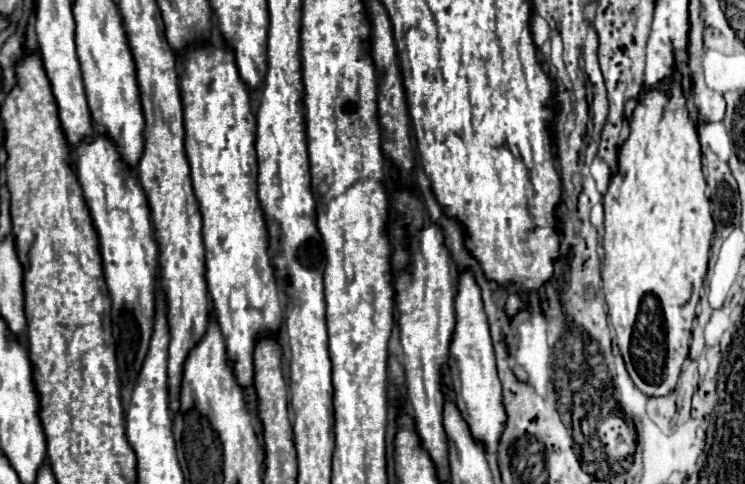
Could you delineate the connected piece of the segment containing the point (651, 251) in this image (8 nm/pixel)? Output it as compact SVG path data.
M674 74L672 78L664 80L664 90L652 90L644 94L644 100L636 104L632 118L630 118L630 136L628 140L620 146L620 168L618 174L610 180L608 192L604 194L604 212L606 212L606 220L604 220L604 262L602 262L602 290L606 294L606 304L610 308L610 322L614 326L616 332L616 344L622 352L622 358L626 362L628 372L632 374L632 380L636 384L636 388L640 388L646 396L666 396L666 378L672 378L672 390L676 386L676 380L680 376L682 364L688 358L688 342L690 342L690 330L692 330L692 320L696 318L696 304L700 300L700 290L708 272L708 258L710 258L710 244L712 244L712 236L714 236L714 222L712 222L712 212L710 212L710 200L706 196L706 180L704 174L700 170L700 142L698 142L698 132L696 132L696 124L688 118L686 112L686 98L682 96L680 90L680 76Z

